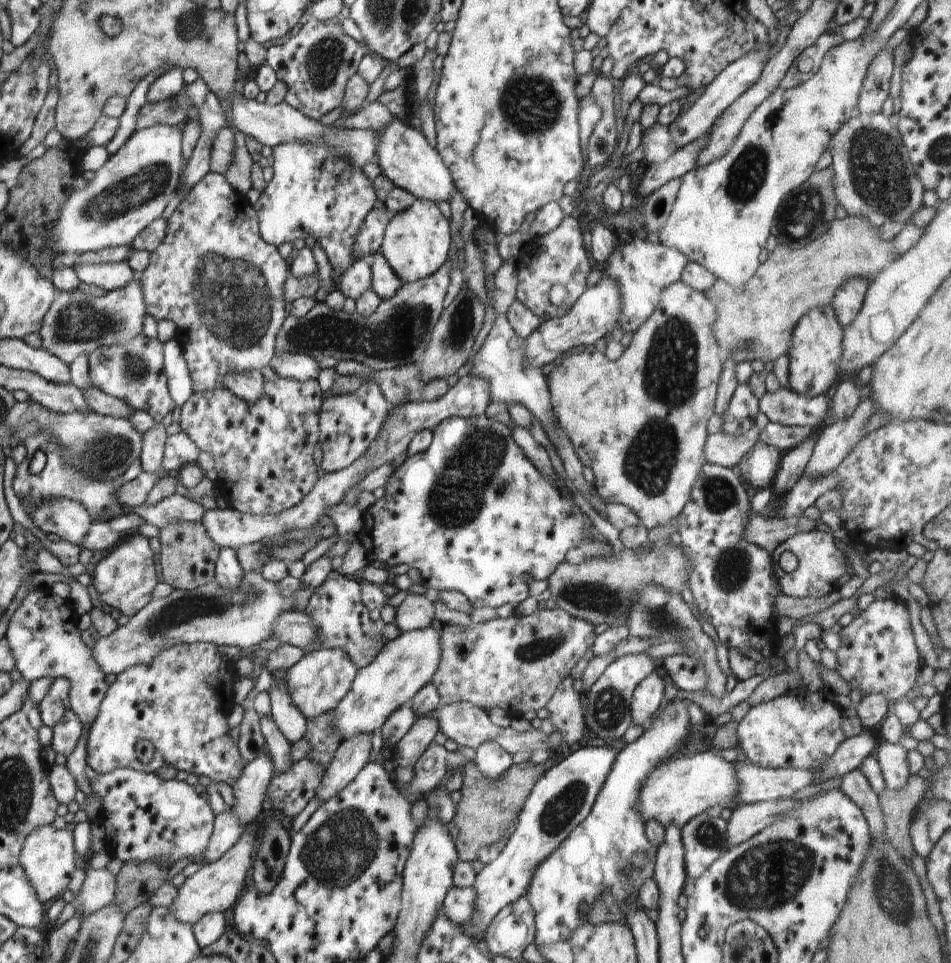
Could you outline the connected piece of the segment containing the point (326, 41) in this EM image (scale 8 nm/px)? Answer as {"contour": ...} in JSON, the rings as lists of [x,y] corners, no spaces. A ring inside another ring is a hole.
{"contour":[[[310,18],[296,36],[267,46],[265,64],[275,70],[277,80],[287,86],[284,102],[318,121],[342,104],[348,79],[357,74],[358,65],[368,52],[366,45],[344,34],[340,20],[318,22]]]}

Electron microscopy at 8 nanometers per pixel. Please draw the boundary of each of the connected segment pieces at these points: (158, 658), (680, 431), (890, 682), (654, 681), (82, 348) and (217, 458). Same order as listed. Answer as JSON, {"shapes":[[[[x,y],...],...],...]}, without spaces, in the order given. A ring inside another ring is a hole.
{"shapes":[[[[188,643],[188,644],[177,644],[172,648],[160,651],[148,664],[137,664],[128,670],[121,672],[120,675],[116,675],[116,680],[109,686],[108,692],[101,703],[100,710],[98,711],[97,718],[94,720],[92,727],[89,728],[89,735],[86,741],[86,762],[87,765],[98,772],[99,775],[103,775],[119,768],[133,768],[134,770],[146,771],[147,773],[154,773],[158,768],[164,766],[164,764],[170,764],[174,766],[176,770],[184,770],[189,774],[196,774],[197,776],[208,776],[210,780],[214,782],[223,782],[226,784],[234,784],[234,781],[241,775],[242,769],[246,764],[245,760],[240,756],[237,744],[232,741],[230,736],[230,727],[228,726],[227,716],[234,704],[239,700],[234,700],[235,694],[233,684],[238,682],[235,662],[224,661],[220,658],[216,645],[212,643]],[[146,739],[153,744],[154,754],[148,764],[143,765],[138,758],[136,758],[136,745],[141,740]]],[[[681,280],[666,287],[661,292],[661,299],[650,318],[644,322],[640,328],[633,332],[632,340],[623,355],[618,360],[610,361],[604,353],[600,353],[594,348],[588,348],[581,353],[570,352],[561,357],[556,368],[548,375],[549,393],[551,396],[551,408],[557,419],[557,424],[567,434],[571,440],[578,460],[584,466],[590,466],[594,472],[595,480],[593,487],[596,489],[597,496],[604,502],[618,503],[631,508],[636,516],[639,516],[639,522],[648,530],[663,527],[670,524],[683,511],[685,504],[690,500],[690,493],[700,474],[700,468],[704,463],[708,463],[703,455],[705,447],[706,425],[710,416],[715,413],[715,400],[719,387],[719,376],[722,372],[722,362],[719,359],[719,346],[713,333],[713,322],[717,318],[715,304],[703,293],[690,288]]],[[[892,596],[875,598],[864,610],[856,611],[853,620],[839,631],[840,644],[835,652],[838,666],[835,670],[850,688],[868,694],[881,694],[893,703],[905,697],[916,686],[916,678],[923,666],[910,627],[907,605],[903,599]]],[[[652,671],[634,689],[631,702],[631,720],[634,725],[648,722],[660,704],[664,704],[664,683],[666,679],[661,671]]],[[[133,279],[125,287],[94,297],[79,289],[71,293],[56,292],[38,331],[43,340],[42,349],[57,356],[69,365],[80,353],[89,355],[101,345],[124,344],[142,333],[142,323],[147,315],[141,283]]],[[[279,377],[275,380],[264,380],[261,395],[257,401],[248,402],[238,398],[228,389],[214,389],[206,392],[195,392],[181,406],[180,422],[182,431],[187,437],[194,442],[199,451],[208,451],[214,458],[214,470],[217,472],[216,484],[223,494],[224,504],[236,509],[239,513],[250,513],[251,515],[277,515],[289,508],[295,507],[305,496],[314,488],[317,483],[318,470],[314,464],[314,450],[319,439],[319,412],[322,410],[323,393],[316,379],[308,379],[305,381],[297,381]]]]}

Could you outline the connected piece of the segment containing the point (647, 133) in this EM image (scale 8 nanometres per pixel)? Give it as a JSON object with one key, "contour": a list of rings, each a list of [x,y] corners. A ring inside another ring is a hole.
{"contour":[[[656,121],[650,128],[642,129],[641,144],[644,148],[644,157],[642,161],[648,164],[658,164],[666,160],[675,148],[672,142],[667,126]]]}

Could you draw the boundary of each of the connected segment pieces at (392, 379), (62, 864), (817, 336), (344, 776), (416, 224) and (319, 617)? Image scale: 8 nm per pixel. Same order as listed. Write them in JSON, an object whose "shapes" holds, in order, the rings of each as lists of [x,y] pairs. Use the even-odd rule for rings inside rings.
{"shapes":[[[[349,360],[338,361],[334,368],[340,375],[357,374],[364,381],[374,381],[392,407],[412,401],[435,401],[449,389],[446,379],[432,379],[423,383],[416,364],[374,371],[361,362]]],[[[46,825],[38,827],[24,842],[20,854],[20,865],[26,872],[30,884],[33,885],[38,900],[42,904],[54,900],[70,882],[70,874],[74,866],[74,841],[71,831]]],[[[833,306],[816,307],[796,323],[791,336],[789,356],[790,388],[806,396],[831,391],[838,381],[839,360],[842,352],[843,328]]],[[[357,734],[340,742],[331,763],[325,768],[315,796],[325,803],[346,788],[369,760],[372,735]]],[[[416,199],[405,211],[390,218],[383,236],[381,253],[403,283],[434,274],[448,260],[453,244],[450,224],[438,205],[426,199]]],[[[331,572],[311,594],[304,612],[309,616],[310,624],[315,627],[315,641],[310,648],[306,648],[307,651],[343,650],[357,669],[370,664],[381,651],[379,632],[374,621],[369,618],[369,608],[364,606],[361,599],[361,583]]]]}

